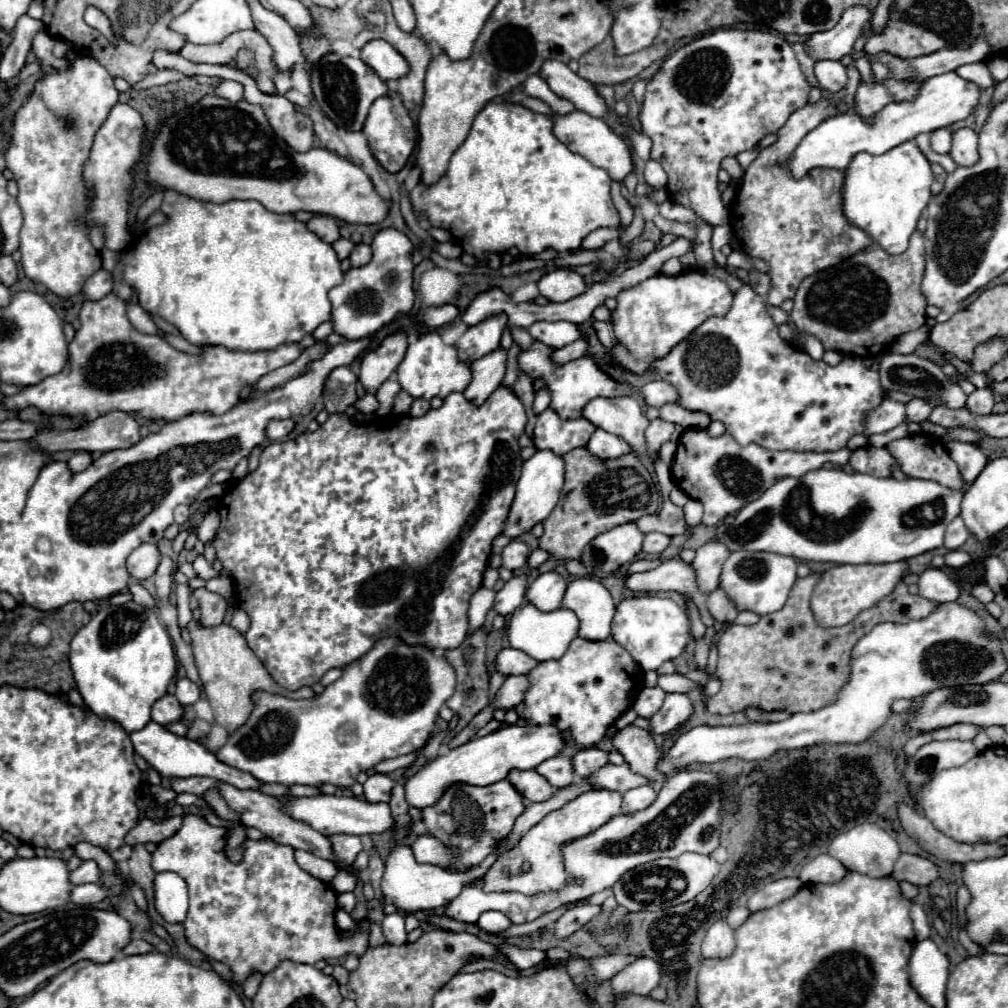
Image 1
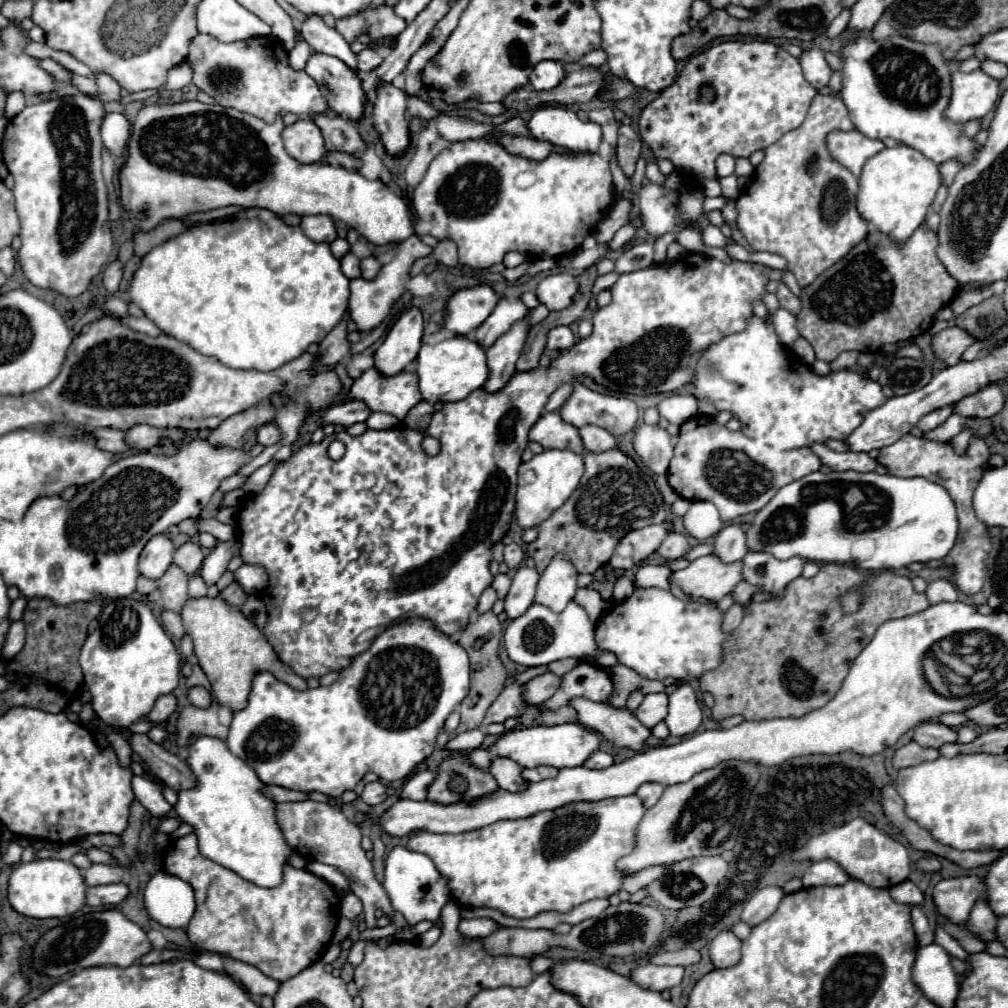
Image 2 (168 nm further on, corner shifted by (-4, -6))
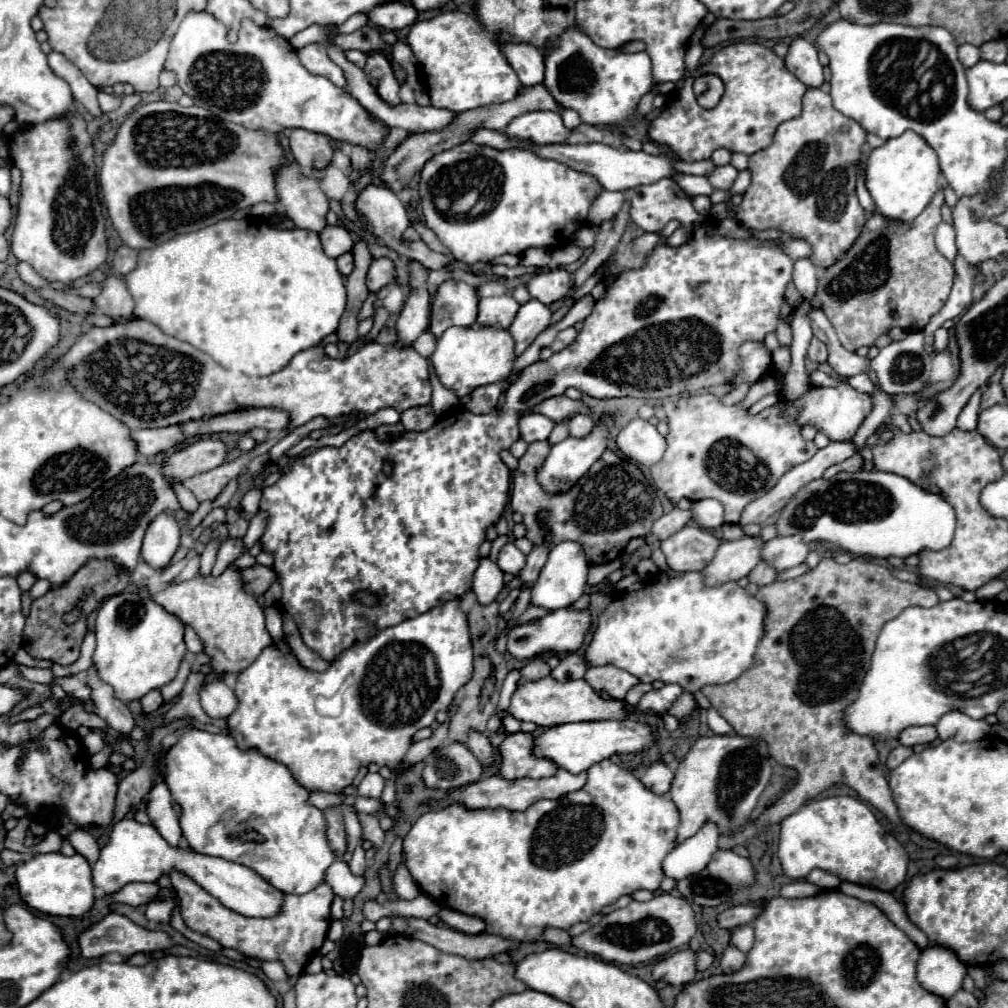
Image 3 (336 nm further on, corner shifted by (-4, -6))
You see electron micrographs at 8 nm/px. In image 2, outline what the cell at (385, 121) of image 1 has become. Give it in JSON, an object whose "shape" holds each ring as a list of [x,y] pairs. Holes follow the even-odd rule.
{"shape":[[[381,83],[373,105],[373,129],[377,131],[385,151],[393,157],[401,157],[409,147],[409,121],[405,119],[405,113],[407,93],[391,83]]]}

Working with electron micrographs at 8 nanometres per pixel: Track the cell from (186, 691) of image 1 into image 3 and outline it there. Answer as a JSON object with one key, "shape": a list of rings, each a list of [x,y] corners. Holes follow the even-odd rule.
{"shape":[[[209,679],[201,689],[201,707],[209,717],[229,717],[237,707],[231,683],[225,679]]]}

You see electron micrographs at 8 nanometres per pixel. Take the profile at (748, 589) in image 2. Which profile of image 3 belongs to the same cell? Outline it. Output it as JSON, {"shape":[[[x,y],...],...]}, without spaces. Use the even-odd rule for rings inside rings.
{"shape":[[[761,561],[751,573],[749,573],[749,581],[751,583],[757,583],[757,585],[767,585],[767,583],[773,583],[777,579],[779,571],[775,567],[769,567],[769,563]]]}

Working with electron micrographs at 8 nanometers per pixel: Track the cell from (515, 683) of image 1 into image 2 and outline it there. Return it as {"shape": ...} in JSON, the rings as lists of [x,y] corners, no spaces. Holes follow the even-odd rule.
{"shape":[[[543,673],[543,675],[537,675],[531,681],[527,681],[523,687],[525,687],[525,703],[527,705],[541,705],[559,687],[559,675]]]}

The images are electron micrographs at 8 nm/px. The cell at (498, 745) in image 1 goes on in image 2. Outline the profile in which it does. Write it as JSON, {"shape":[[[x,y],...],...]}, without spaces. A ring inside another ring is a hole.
{"shape":[[[563,723],[563,725],[553,725],[553,727],[537,725],[537,727],[529,727],[529,729],[513,729],[513,731],[503,733],[491,747],[487,747],[487,749],[479,747],[479,749],[471,751],[469,763],[473,763],[473,767],[477,767],[477,769],[489,771],[493,759],[507,757],[527,769],[541,767],[541,765],[551,765],[551,767],[563,769],[563,767],[583,765],[583,761],[593,751],[597,751],[597,747],[599,747],[599,737],[595,733],[589,733],[579,723]]]}

